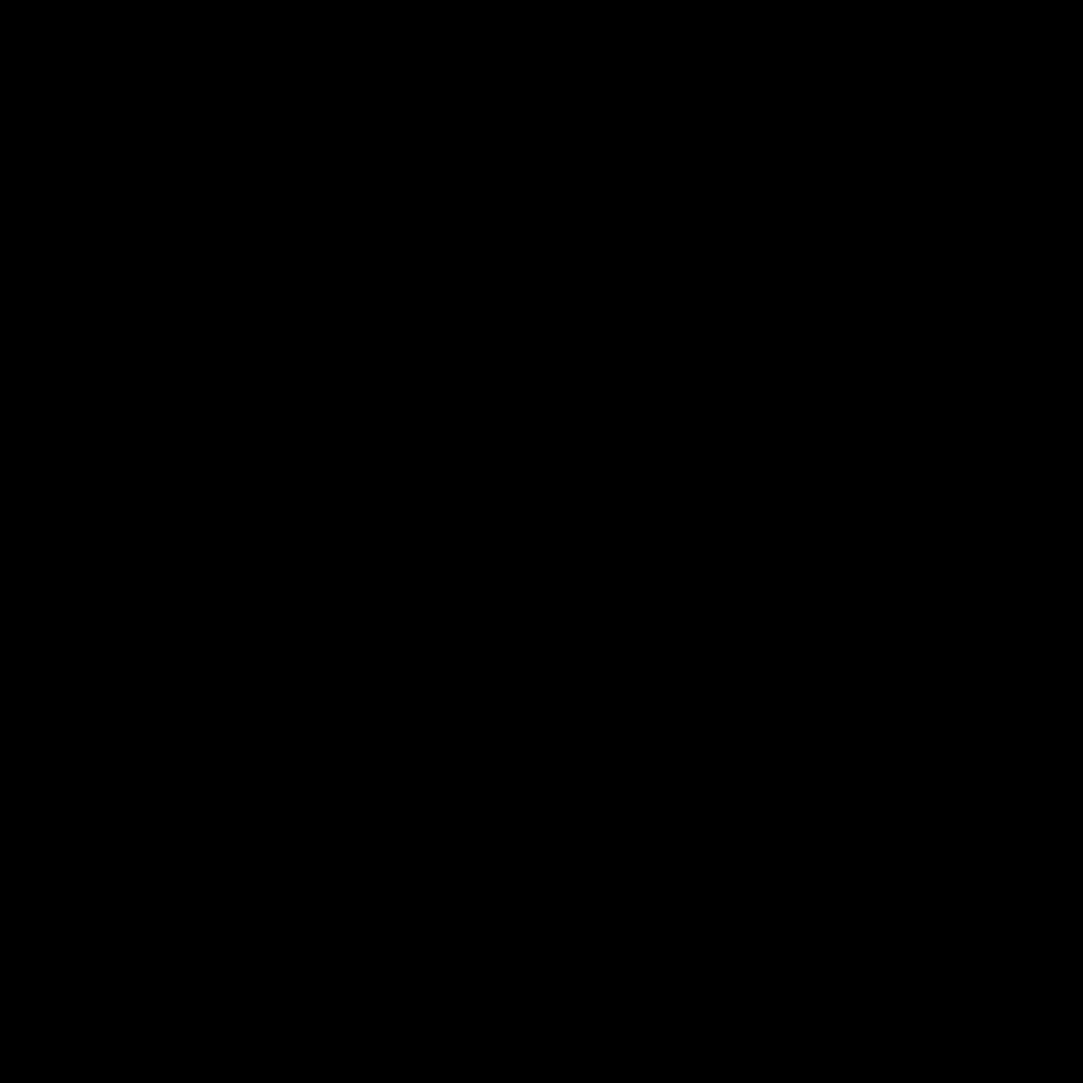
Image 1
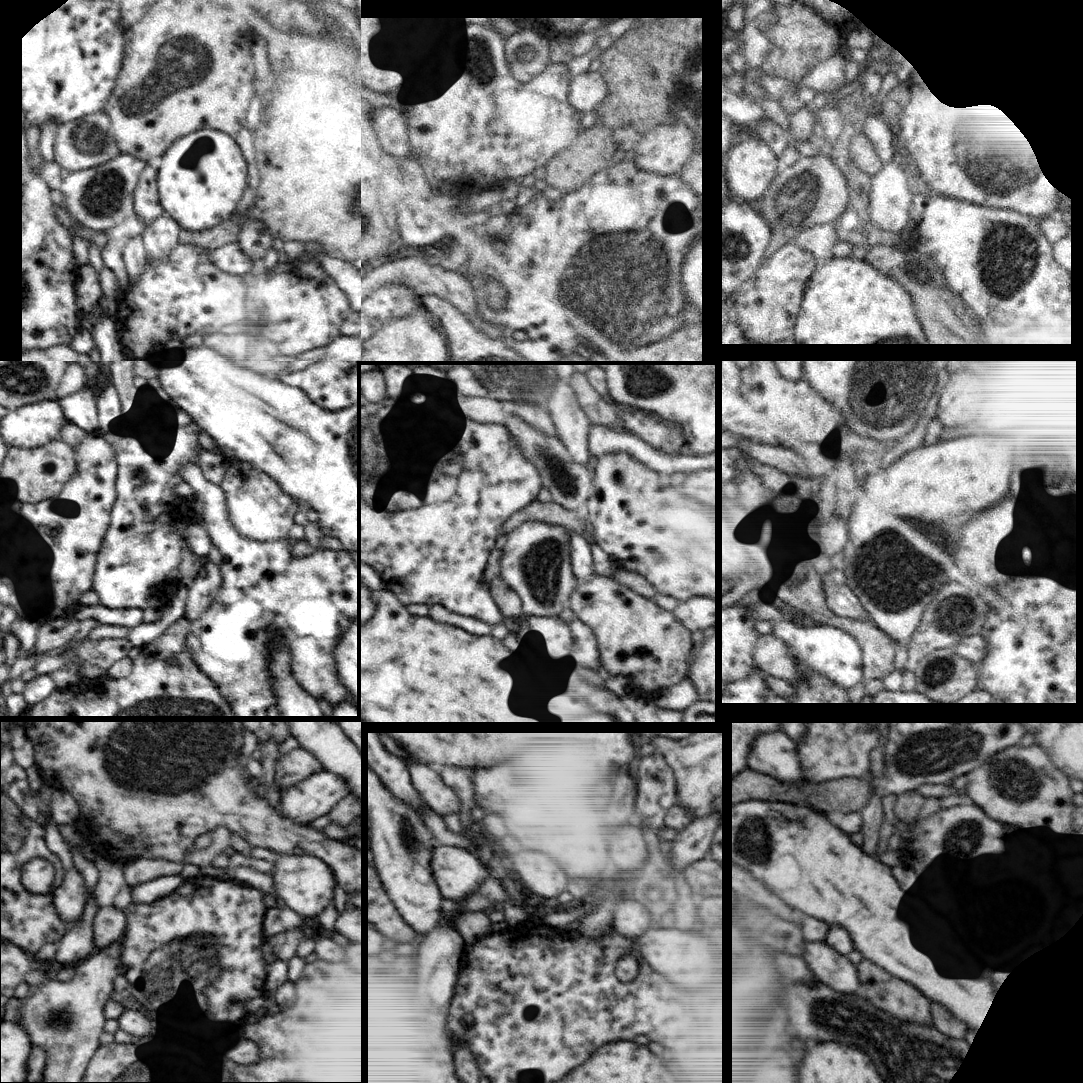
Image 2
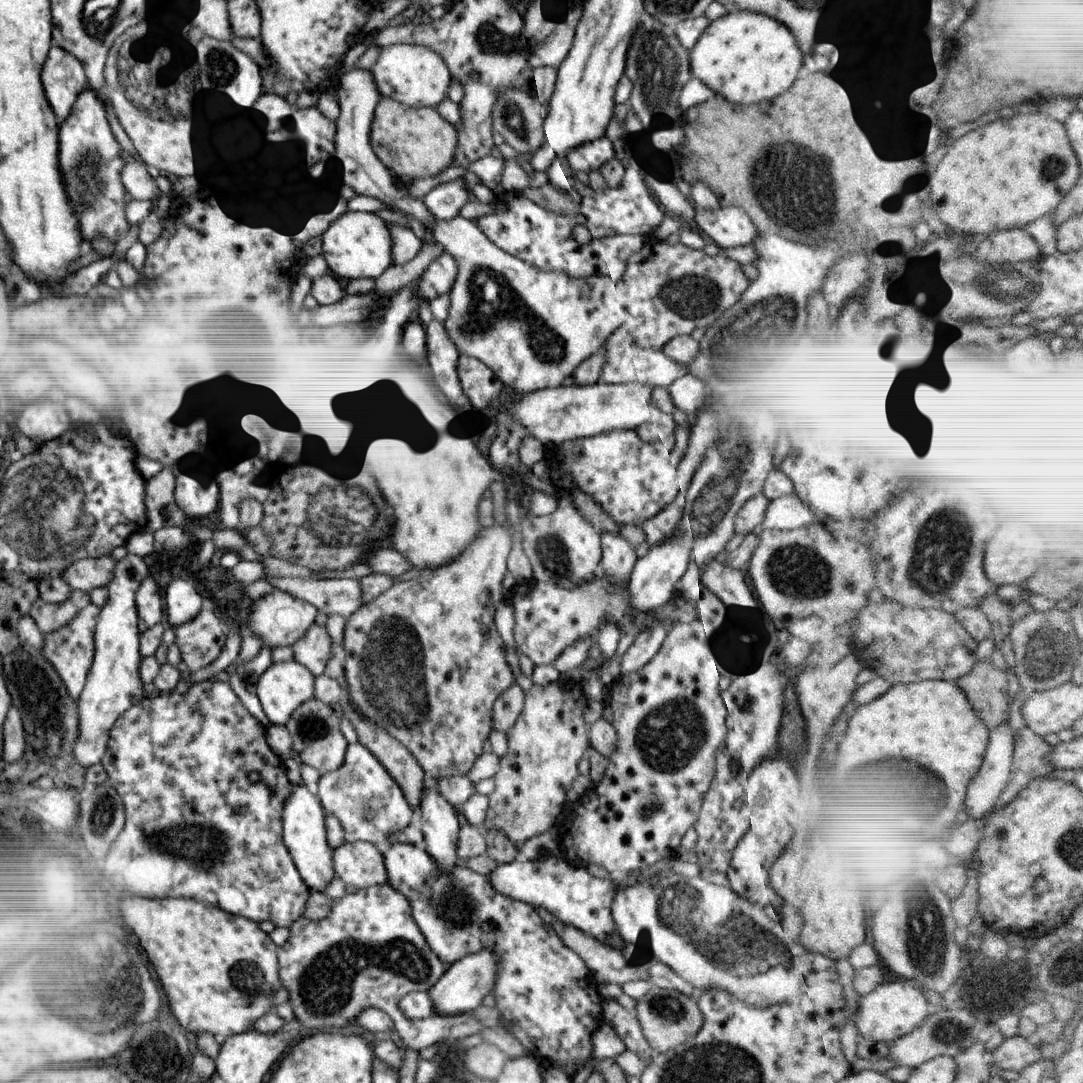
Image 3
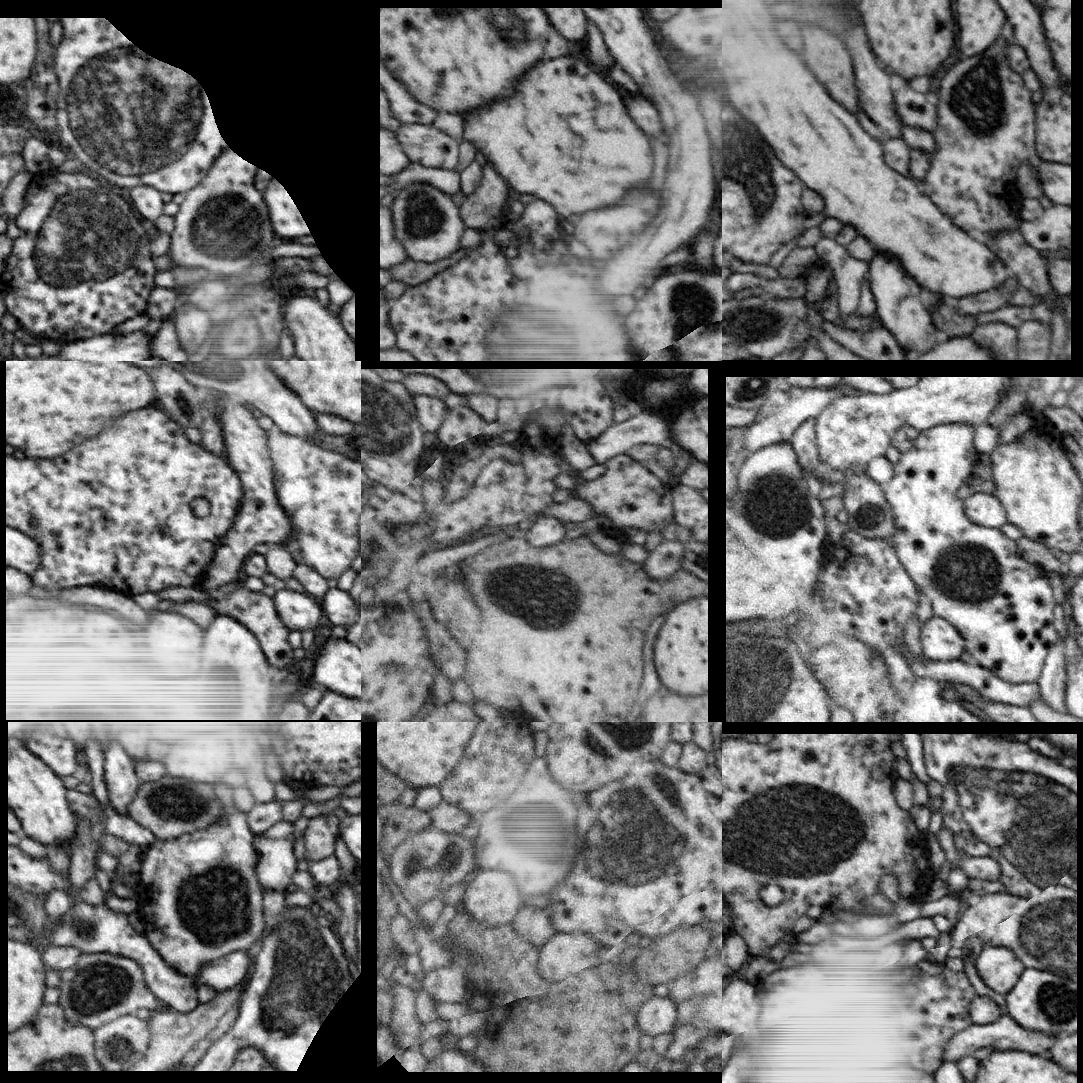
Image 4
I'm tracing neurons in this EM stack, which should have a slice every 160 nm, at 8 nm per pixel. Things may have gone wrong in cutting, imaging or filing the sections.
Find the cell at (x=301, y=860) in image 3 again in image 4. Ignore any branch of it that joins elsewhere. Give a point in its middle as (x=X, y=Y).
(x=1062, y=185)

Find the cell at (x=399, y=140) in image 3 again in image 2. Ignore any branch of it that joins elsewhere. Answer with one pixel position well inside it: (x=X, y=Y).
(x=31, y=474)

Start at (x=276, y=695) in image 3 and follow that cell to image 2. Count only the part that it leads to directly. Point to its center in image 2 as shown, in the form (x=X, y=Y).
(x=460, y=873)

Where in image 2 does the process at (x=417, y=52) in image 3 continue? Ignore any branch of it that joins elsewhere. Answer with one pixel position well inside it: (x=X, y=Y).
(x=29, y=426)

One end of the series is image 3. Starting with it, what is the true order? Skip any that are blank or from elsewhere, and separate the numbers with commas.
3, 4, 2

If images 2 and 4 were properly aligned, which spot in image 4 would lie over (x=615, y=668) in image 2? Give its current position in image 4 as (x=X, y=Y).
(x=1054, y=478)

